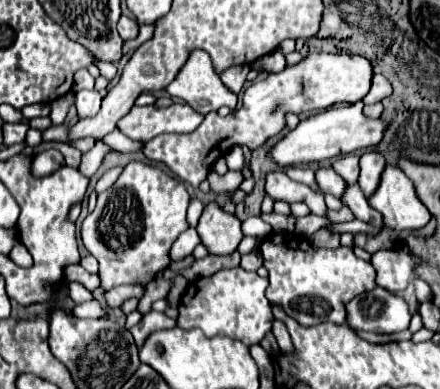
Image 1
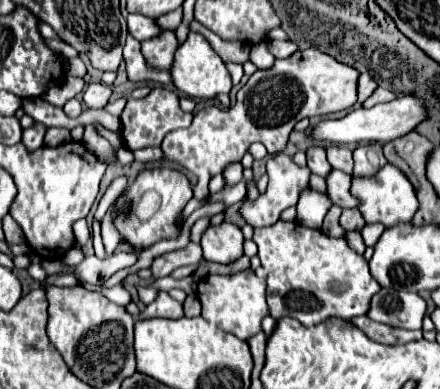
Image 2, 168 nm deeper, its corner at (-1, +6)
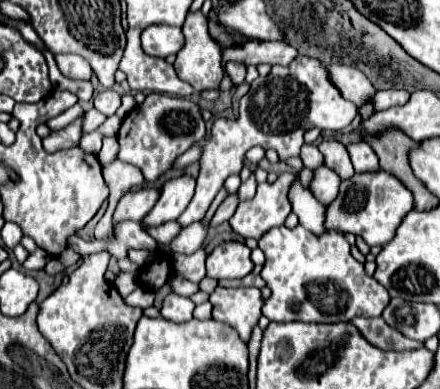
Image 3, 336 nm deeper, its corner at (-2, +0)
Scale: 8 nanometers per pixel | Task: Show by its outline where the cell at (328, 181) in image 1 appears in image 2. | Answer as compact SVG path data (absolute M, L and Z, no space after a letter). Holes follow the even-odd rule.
M311 146L307 150L307 166L311 168L313 174L317 176L327 176L327 170L331 170L327 158L325 158L325 150L321 146Z

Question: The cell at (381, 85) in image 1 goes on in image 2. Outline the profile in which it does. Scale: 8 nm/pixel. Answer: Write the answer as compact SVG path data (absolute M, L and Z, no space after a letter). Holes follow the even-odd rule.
M361 74L357 80L357 102L363 104L377 88L377 82L369 74Z

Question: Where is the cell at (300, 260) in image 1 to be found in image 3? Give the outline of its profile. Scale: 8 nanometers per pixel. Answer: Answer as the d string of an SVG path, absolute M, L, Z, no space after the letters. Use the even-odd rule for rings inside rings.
M304 226L296 228L274 228L268 230L258 240L258 246L266 254L266 264L262 268L262 278L270 286L272 294L266 300L262 314L272 320L272 322L350 322L354 316L364 316L364 318L374 318L380 316L382 310L388 306L390 296L382 284L378 284L372 276L364 272L364 266L352 258L350 254L350 244L344 240L344 236L336 232L328 232L322 236L314 236L312 232L304 230Z

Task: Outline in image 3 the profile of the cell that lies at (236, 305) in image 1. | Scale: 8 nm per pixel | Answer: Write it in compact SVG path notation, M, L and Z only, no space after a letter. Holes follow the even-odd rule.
M222 288L210 294L212 318L232 326L244 342L248 342L252 328L262 316L264 298L258 288Z

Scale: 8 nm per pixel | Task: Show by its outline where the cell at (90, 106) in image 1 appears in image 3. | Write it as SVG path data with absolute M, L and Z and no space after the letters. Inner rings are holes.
M102 90L94 96L94 108L104 116L112 116L120 106L120 94L116 90Z

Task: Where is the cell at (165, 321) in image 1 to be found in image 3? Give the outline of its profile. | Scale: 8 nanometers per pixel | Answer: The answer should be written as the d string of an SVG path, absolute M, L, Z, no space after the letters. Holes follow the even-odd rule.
M168 294L162 300L162 308L160 308L160 316L172 322L188 322L192 320L192 310L194 304L190 302L190 298L182 298L178 294Z

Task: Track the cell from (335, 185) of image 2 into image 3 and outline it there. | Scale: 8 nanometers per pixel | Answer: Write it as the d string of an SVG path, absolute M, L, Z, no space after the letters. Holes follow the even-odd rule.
M320 166L316 172L314 172L314 180L310 184L310 190L312 194L324 204L328 206L328 202L336 200L336 194L340 190L340 176L326 168L326 166Z

